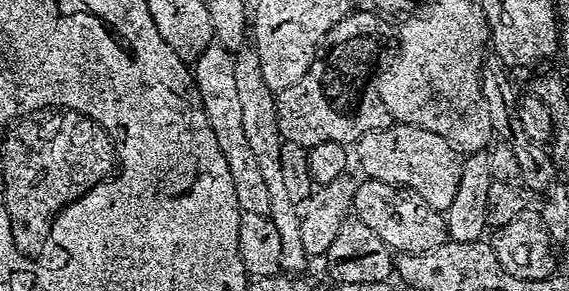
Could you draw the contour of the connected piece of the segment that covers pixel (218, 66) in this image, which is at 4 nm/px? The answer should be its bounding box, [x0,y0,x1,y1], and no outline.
[194,43,270,217]

